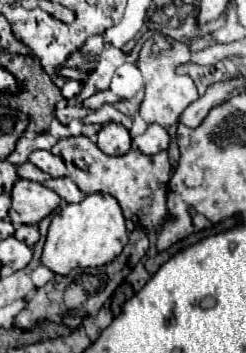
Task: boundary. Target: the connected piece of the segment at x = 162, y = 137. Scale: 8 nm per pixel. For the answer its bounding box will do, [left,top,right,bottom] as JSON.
[134,124,170,154]

